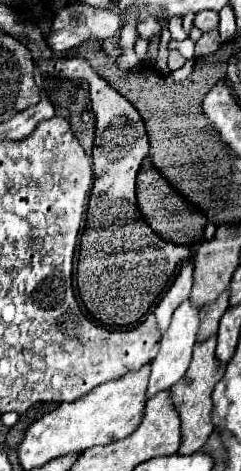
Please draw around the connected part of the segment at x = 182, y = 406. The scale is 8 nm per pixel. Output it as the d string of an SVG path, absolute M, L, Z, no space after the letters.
M211 337L209 341L197 343L193 349L193 359L191 365L185 373L185 377L181 381L177 381L177 385L173 385L169 389L169 397L173 397L173 407L179 413L181 419L181 447L177 451L177 455L191 455L195 451L201 449L201 445L207 441L207 437L213 431L213 423L211 423L211 409L213 409L213 401L211 401L211 391L215 387L217 381L221 381L221 377L225 375L225 365L221 365L215 359L215 337Z

